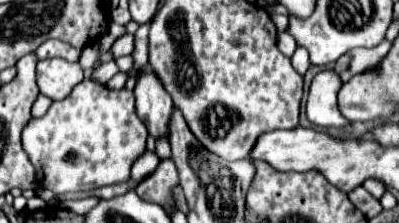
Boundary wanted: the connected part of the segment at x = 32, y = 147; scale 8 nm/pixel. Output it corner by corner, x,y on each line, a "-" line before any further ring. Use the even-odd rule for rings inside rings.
81,81
67,99
51,103
43,117
29,121
29,125
23,129
23,149
35,167
37,183
41,187
55,191
57,195
93,191
97,187
129,181
133,163
147,149
147,127
135,113
133,91
113,91
95,81

